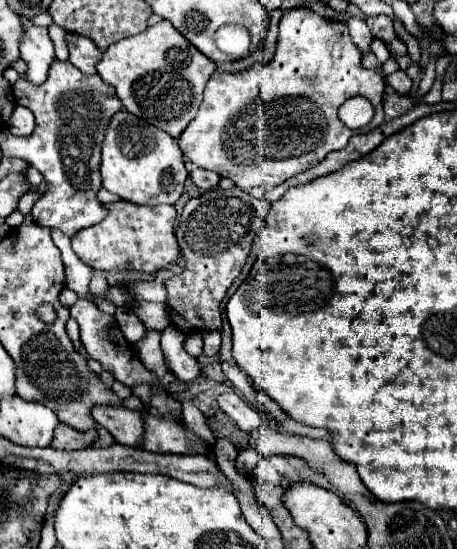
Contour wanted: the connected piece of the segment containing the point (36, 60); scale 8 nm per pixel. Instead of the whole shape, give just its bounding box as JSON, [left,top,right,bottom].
[20,17,54,85]

